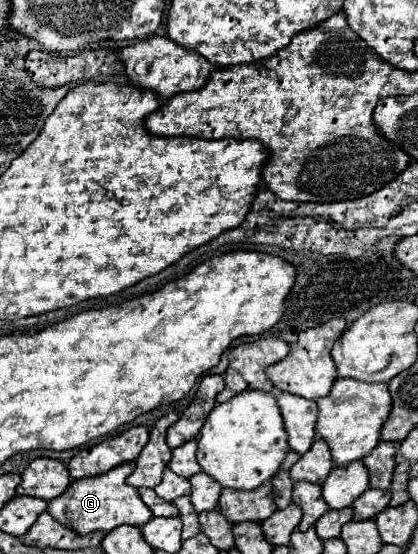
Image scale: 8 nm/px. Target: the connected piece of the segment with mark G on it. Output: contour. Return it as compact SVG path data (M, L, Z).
M127 461L119 467L113 467L105 475L73 481L69 485L69 489L65 493L61 493L61 497L55 497L53 501L49 501L49 507L47 507L49 515L79 535L87 535L93 531L107 533L123 523L135 525L135 527L145 525L153 517L153 513L147 505L143 505L139 491L125 483L129 473L133 473L133 465L135 465L135 461L131 461L131 463Z

